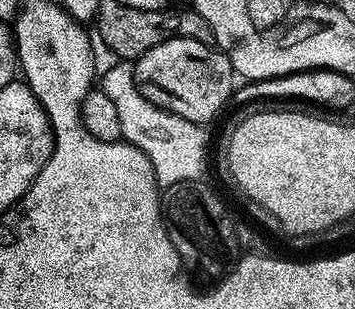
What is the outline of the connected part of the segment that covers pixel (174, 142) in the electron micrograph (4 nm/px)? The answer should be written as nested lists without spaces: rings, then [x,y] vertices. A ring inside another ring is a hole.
[[[114,61],[103,75],[101,72],[100,90],[108,95],[116,107],[122,130],[121,138],[145,153],[159,184],[188,183],[203,178],[202,174],[206,171],[205,126],[174,115],[145,99],[137,89],[134,69],[129,62]]]

